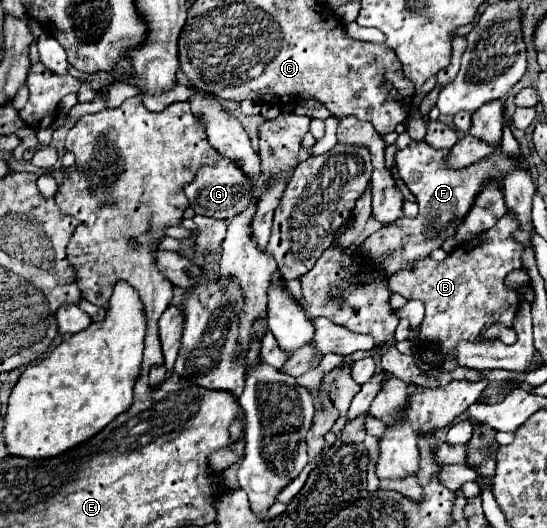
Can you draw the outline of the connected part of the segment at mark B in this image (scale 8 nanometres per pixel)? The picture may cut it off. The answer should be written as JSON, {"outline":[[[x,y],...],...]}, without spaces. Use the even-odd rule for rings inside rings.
{"outline":[[[505,214],[491,230],[453,250],[445,262],[425,258],[389,278],[389,288],[393,292],[411,300],[421,300],[425,304],[425,320],[419,332],[419,340],[427,348],[439,350],[445,356],[441,366],[443,370],[453,370],[457,366],[449,352],[461,340],[481,340],[479,332],[491,324],[513,324],[513,318],[519,310],[519,298],[515,290],[505,288],[503,280],[507,272],[523,268],[523,246],[513,240],[517,228],[519,224],[515,216]]]}

